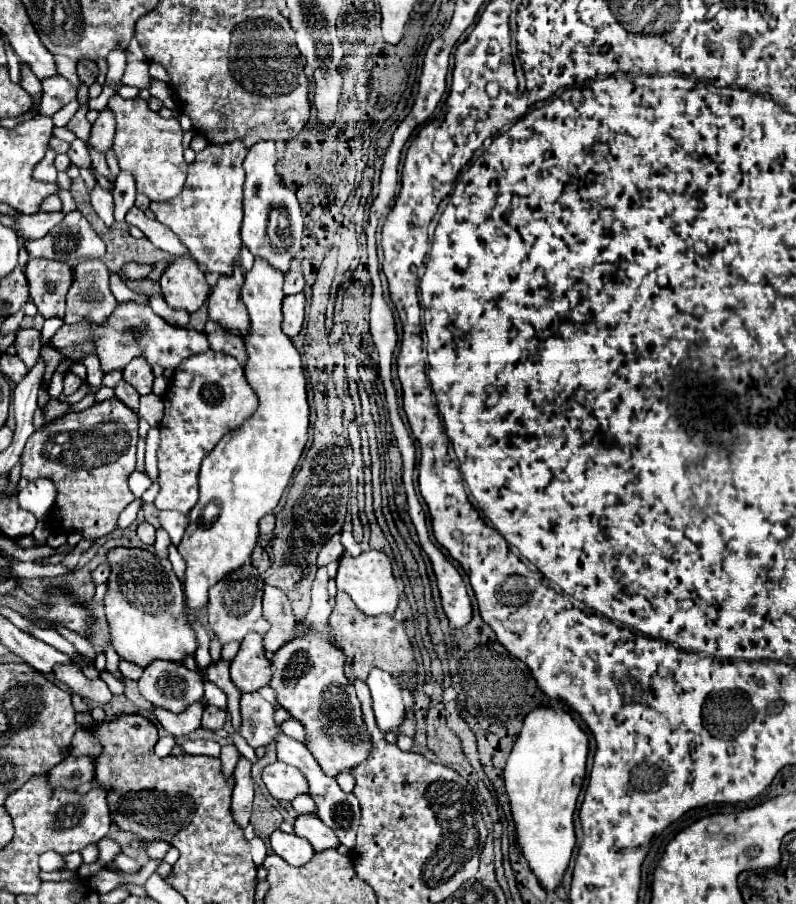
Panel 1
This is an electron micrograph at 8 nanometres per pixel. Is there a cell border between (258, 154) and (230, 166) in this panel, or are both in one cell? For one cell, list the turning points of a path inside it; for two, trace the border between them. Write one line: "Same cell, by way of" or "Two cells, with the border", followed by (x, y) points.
Two cells, with the border (242, 245), (240, 229), (244, 218), (244, 181), (246, 180), (246, 172), (243, 168), (243, 162), (245, 161), (247, 154), (249, 153), (249, 149)

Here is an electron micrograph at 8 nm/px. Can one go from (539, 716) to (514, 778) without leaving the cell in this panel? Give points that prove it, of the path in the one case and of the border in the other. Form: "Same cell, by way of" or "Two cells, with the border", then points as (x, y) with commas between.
Same cell, by way of (536, 747)

